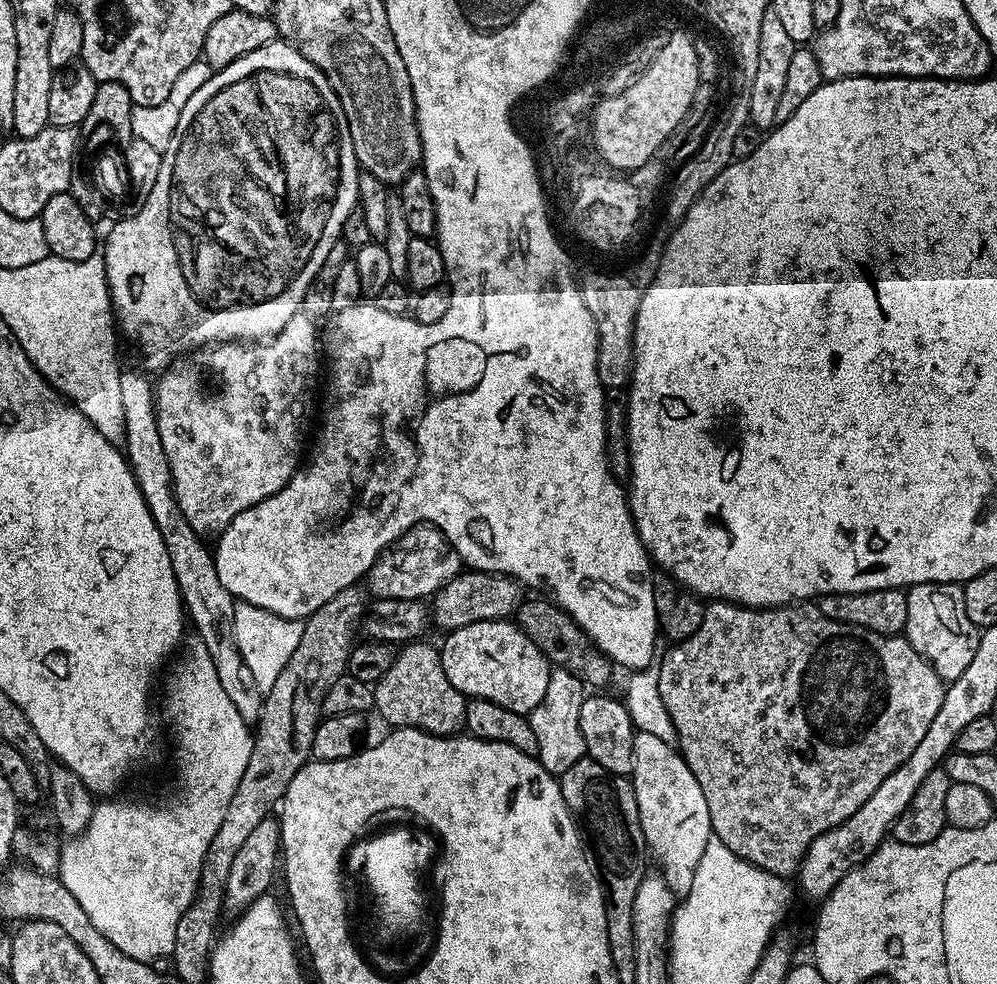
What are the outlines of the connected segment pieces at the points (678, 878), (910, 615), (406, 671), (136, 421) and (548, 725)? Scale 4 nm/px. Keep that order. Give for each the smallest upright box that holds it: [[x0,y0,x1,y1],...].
[[632,732,713,898],[903,584,981,682],[374,642,466,736],[121,371,262,722],[528,667,586,778]]

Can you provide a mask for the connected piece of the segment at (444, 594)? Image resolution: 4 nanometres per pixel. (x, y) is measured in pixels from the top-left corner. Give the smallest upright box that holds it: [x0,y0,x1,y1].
[430,570,522,633]

